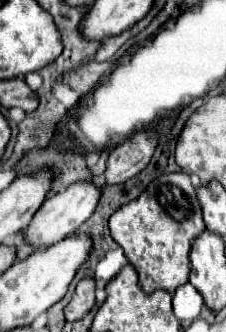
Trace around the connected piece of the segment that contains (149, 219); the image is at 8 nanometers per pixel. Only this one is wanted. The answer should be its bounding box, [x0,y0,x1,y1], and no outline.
[109,172,205,292]

